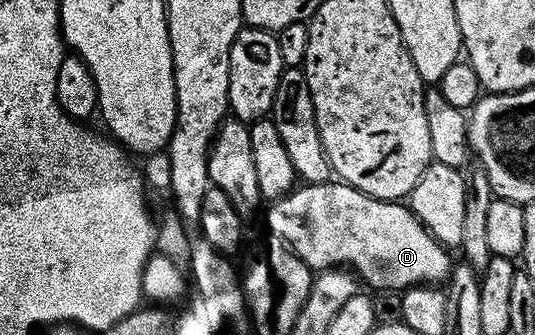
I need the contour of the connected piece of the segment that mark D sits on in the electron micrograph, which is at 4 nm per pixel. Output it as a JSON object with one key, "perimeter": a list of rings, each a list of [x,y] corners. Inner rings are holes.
{"perimeter":[[[329,181],[309,183],[275,200],[268,211],[268,231],[283,239],[308,267],[313,269],[351,269],[361,284],[369,283],[373,292],[403,293],[417,285],[436,285],[449,278],[454,266],[449,248],[440,243],[420,224],[411,207],[400,201],[375,199],[348,183]]]}

